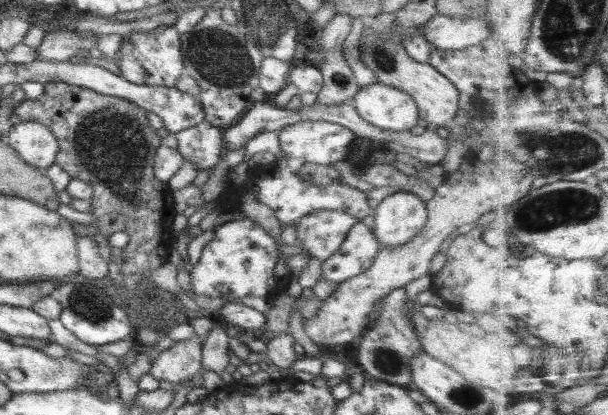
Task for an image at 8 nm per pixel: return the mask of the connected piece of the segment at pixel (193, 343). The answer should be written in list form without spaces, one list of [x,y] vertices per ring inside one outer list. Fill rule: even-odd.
[[[197,336],[176,342],[170,349],[155,356],[149,375],[158,381],[170,381],[176,386],[188,382],[201,371],[202,347],[203,341]]]

